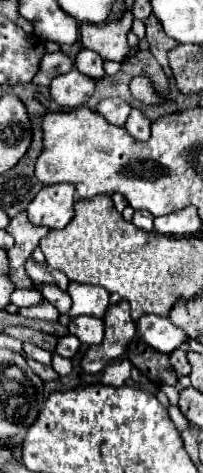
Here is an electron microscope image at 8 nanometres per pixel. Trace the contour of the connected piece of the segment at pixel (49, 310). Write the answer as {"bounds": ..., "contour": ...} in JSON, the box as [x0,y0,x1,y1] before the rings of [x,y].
{"bounds":[18,298,60,322],"contour":[[[42,298],[42,302],[36,306],[20,308],[18,314],[24,318],[38,318],[38,320],[48,320],[48,322],[58,322],[58,318],[60,318],[58,310],[46,298]]]}

